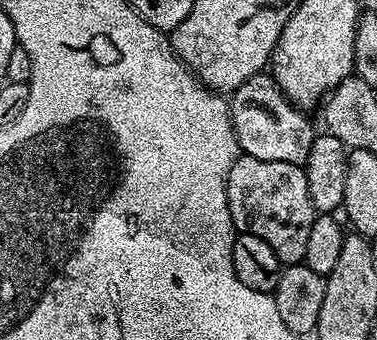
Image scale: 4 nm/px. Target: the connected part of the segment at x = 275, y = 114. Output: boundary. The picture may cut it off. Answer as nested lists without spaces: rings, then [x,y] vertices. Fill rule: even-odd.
[[[263,72],[244,80],[228,98],[230,119],[236,132],[238,149],[247,158],[280,160],[297,166],[305,163],[316,137],[316,129],[303,111],[288,101],[269,73]]]

